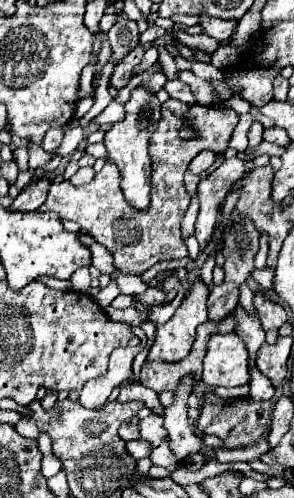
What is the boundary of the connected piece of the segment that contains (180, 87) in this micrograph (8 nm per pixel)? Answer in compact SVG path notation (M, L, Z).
M180 80L168 82L168 84L164 86L164 90L166 90L166 92L170 94L170 98L174 98L174 100L182 100L182 102L188 102L188 104L194 102L194 96L192 96L190 88L188 88L184 82L180 82Z

